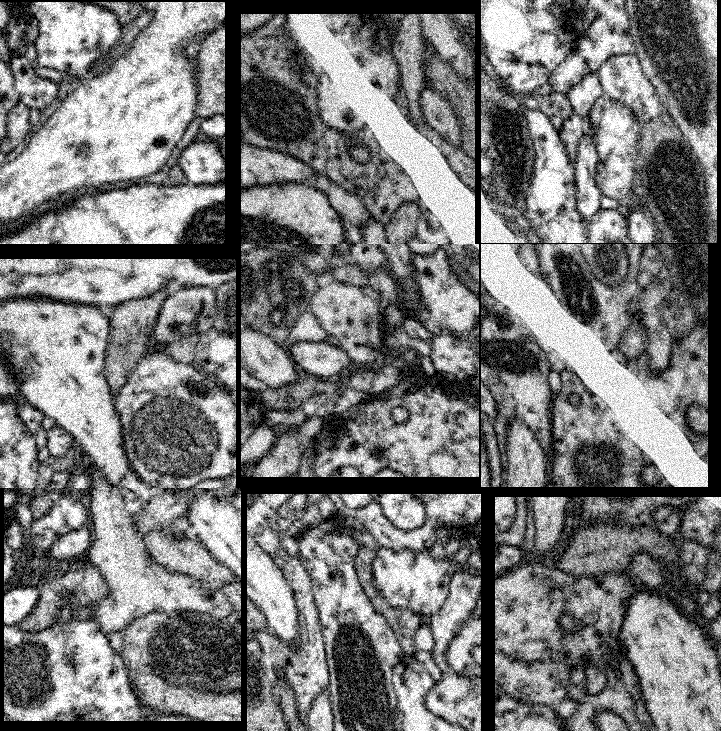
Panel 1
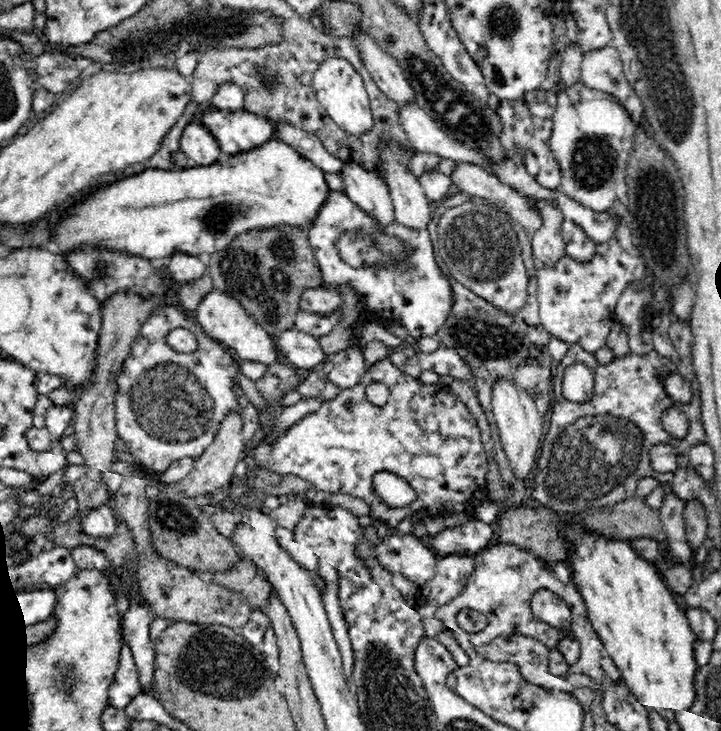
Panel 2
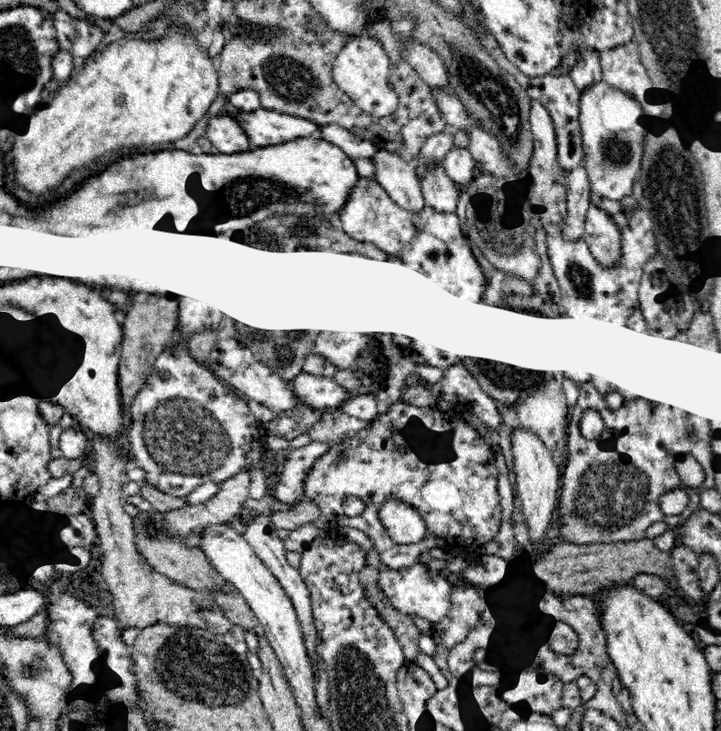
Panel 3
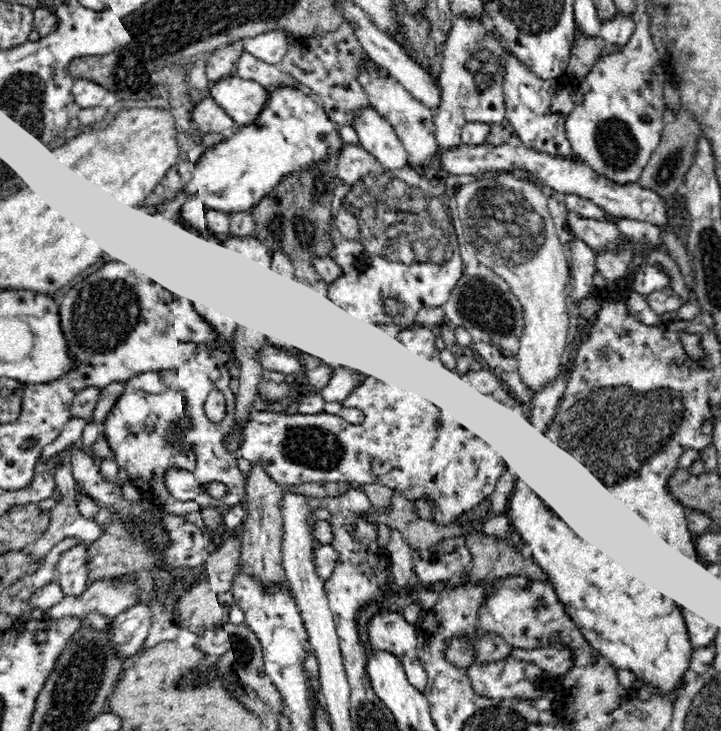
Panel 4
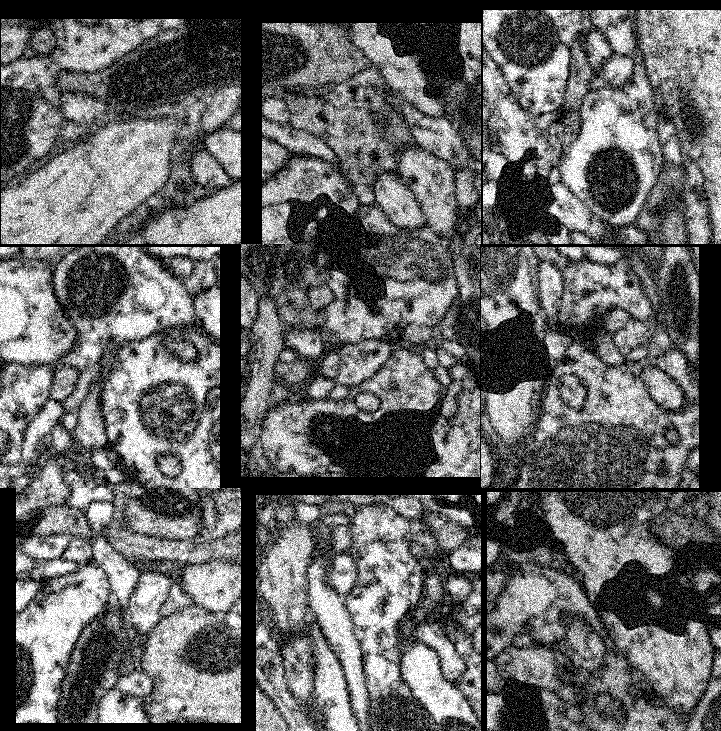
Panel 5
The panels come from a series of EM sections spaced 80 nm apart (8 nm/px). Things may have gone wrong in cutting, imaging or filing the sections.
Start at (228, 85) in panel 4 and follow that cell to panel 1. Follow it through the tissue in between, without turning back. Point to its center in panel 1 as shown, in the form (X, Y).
(255, 167)

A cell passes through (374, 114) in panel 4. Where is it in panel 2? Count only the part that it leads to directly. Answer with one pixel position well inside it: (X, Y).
(368, 191)

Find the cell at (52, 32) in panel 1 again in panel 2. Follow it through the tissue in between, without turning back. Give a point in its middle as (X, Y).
(79, 6)

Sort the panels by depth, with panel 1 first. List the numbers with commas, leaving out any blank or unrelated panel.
1, 3, 2, 5, 4

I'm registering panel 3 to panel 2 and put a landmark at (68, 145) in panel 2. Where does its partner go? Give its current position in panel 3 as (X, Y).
(93, 118)

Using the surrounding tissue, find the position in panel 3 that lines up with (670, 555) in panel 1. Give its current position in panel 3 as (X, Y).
(662, 568)

